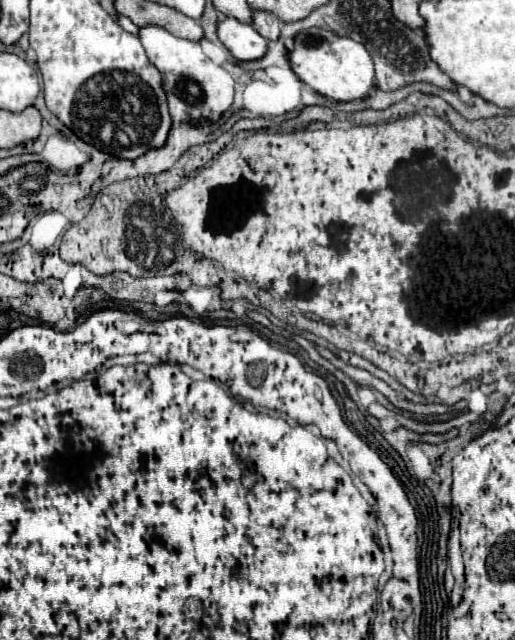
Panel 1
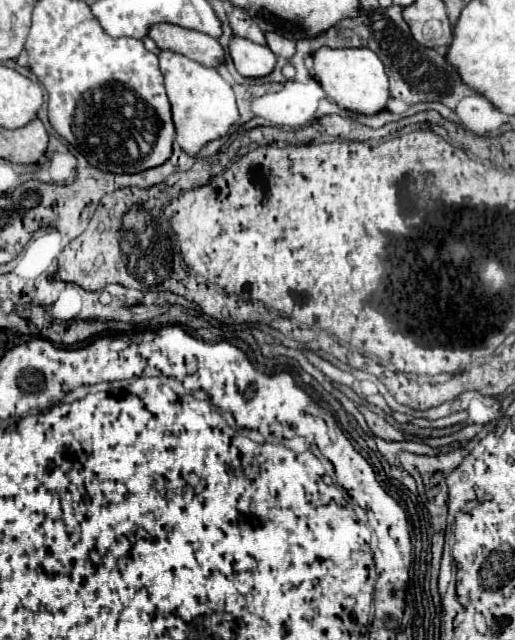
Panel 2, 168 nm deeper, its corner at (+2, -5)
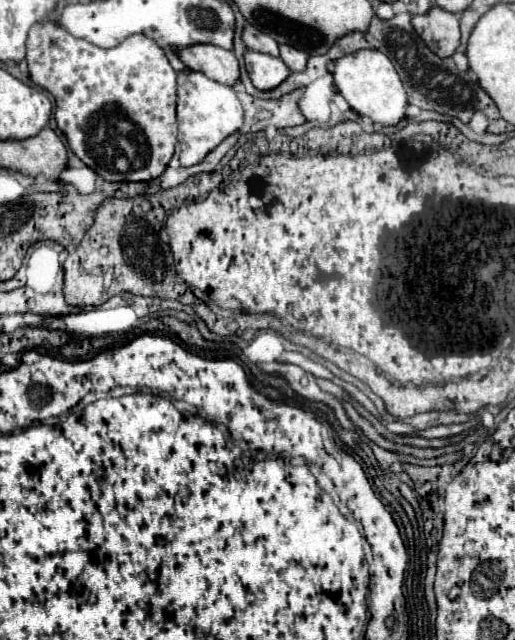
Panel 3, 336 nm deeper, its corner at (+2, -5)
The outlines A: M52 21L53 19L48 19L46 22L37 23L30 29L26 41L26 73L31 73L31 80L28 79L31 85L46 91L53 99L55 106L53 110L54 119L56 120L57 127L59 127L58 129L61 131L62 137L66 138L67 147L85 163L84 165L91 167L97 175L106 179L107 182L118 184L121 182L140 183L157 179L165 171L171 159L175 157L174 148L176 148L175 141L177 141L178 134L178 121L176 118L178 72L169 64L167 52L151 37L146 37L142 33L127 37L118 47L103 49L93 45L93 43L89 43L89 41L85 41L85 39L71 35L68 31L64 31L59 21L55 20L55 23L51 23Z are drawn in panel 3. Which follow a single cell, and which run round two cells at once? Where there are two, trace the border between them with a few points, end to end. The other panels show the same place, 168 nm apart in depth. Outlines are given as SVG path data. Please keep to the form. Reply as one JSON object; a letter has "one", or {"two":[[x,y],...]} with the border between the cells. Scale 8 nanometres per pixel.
{"A":"one"}

